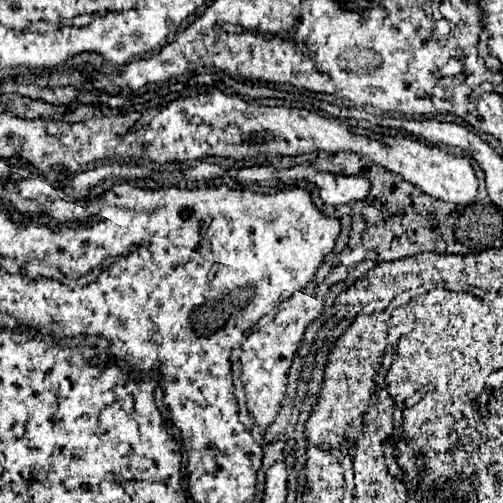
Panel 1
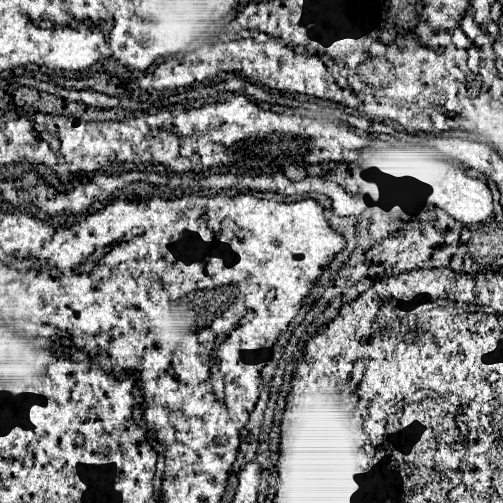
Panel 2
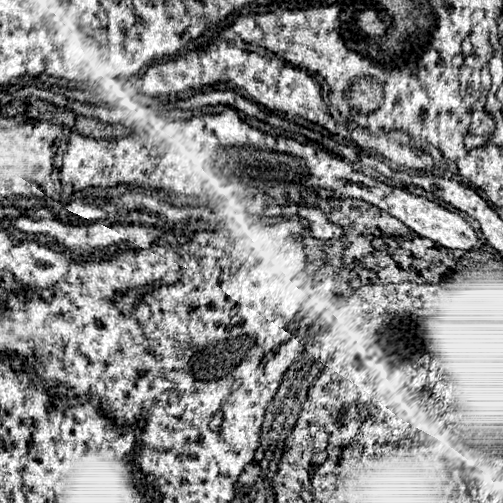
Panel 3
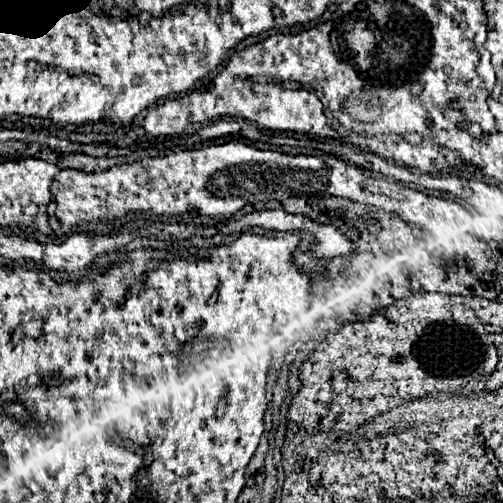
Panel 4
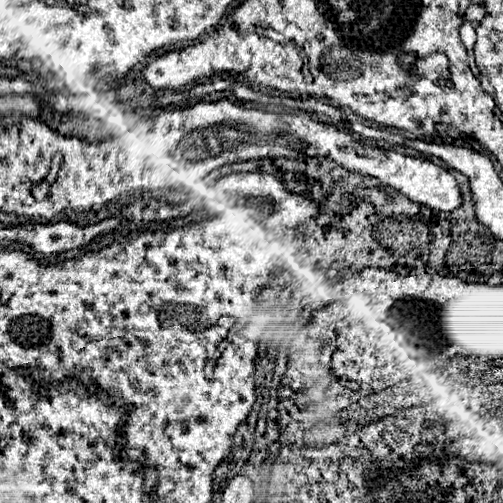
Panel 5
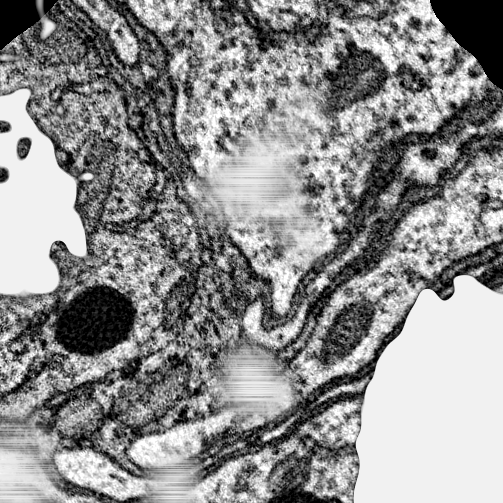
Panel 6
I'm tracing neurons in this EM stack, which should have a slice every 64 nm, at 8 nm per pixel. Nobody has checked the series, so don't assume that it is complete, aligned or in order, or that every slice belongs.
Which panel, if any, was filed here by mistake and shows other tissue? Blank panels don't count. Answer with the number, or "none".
none

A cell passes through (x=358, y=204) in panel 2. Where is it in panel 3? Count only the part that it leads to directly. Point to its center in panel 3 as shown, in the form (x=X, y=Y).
(x=322, y=229)

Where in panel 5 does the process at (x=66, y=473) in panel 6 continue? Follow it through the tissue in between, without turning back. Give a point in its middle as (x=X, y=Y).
(x=494, y=206)

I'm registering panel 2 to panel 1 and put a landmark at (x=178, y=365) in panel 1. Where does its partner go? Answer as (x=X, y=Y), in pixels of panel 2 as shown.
(x=164, y=356)

